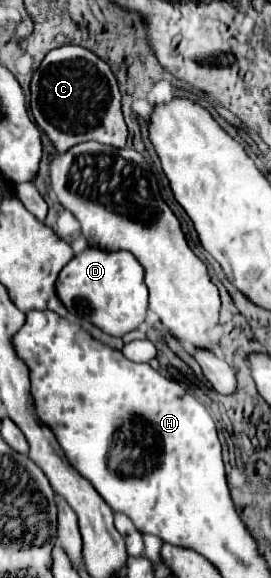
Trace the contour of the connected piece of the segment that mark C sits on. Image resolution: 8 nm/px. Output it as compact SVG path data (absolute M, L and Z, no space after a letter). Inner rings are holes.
M78 45L52 49L32 77L32 115L58 153L82 141L124 147L128 129L120 109L120 91L110 67L92 51Z

